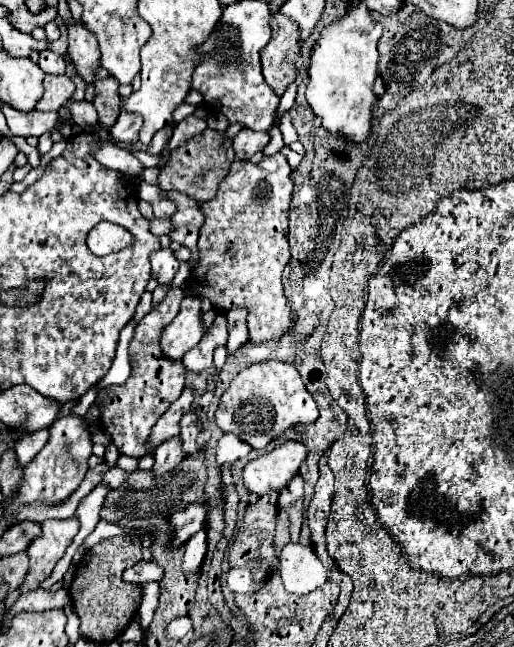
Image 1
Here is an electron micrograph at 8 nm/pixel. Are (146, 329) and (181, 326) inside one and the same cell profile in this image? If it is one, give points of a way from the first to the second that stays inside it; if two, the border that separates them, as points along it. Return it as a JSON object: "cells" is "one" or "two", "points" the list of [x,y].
{"cells":"two","points":[[181,361],[172,361],[165,358],[159,346],[159,338],[165,326],[168,326],[179,313],[181,302],[185,296]]}

